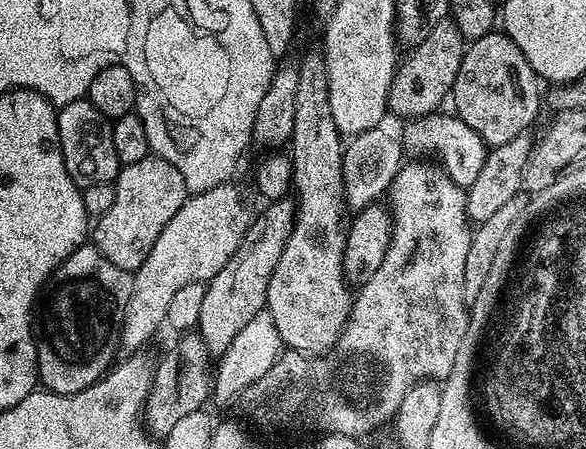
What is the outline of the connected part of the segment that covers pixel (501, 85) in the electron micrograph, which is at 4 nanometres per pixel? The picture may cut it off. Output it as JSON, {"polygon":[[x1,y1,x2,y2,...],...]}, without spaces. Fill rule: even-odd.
{"polygon":[[492,30,489,34,470,41,464,47,461,70,457,70,457,78,451,88,449,100,450,103,455,103,454,115,459,116,461,122,465,122,465,126,475,130,488,146,496,148,505,142,511,142,513,138,524,135,528,131,527,127,538,118,539,104,541,108,539,87,541,81,529,66,525,54,521,54,517,42,510,40,502,30]]}

